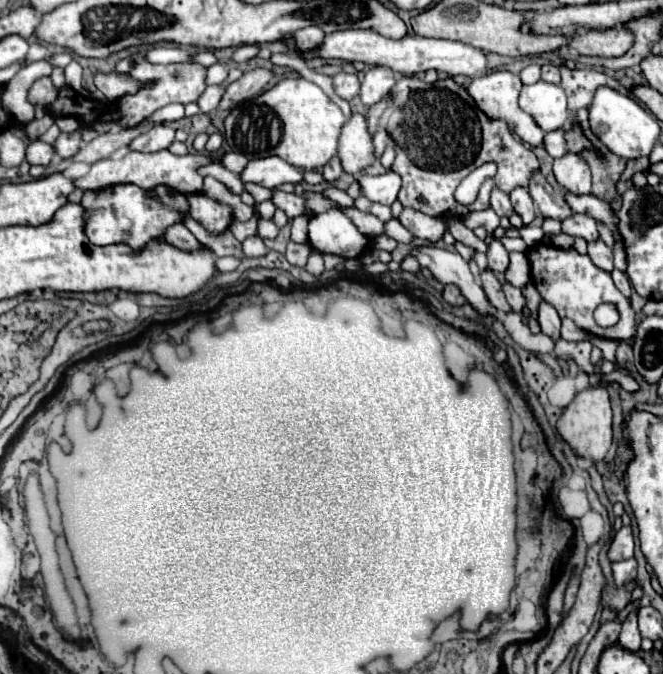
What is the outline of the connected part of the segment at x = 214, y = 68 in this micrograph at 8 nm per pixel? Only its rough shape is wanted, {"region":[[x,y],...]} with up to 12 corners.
{"region":[[221,63],[207,69],[207,83],[221,85],[227,69]]}

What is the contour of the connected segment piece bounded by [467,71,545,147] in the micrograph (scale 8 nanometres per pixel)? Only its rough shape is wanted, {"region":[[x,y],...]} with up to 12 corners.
{"region":[[491,71],[467,87],[477,107],[531,147],[545,131],[519,107],[521,79]]}

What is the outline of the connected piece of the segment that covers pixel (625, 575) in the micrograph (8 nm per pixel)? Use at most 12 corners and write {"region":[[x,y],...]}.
{"region":[[635,559],[615,561],[615,585],[627,585],[637,577]]}

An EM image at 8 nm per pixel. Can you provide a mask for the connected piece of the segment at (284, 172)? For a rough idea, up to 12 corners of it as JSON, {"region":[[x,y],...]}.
{"region":[[281,157],[249,161],[241,181],[273,189],[301,183],[303,173]]}

